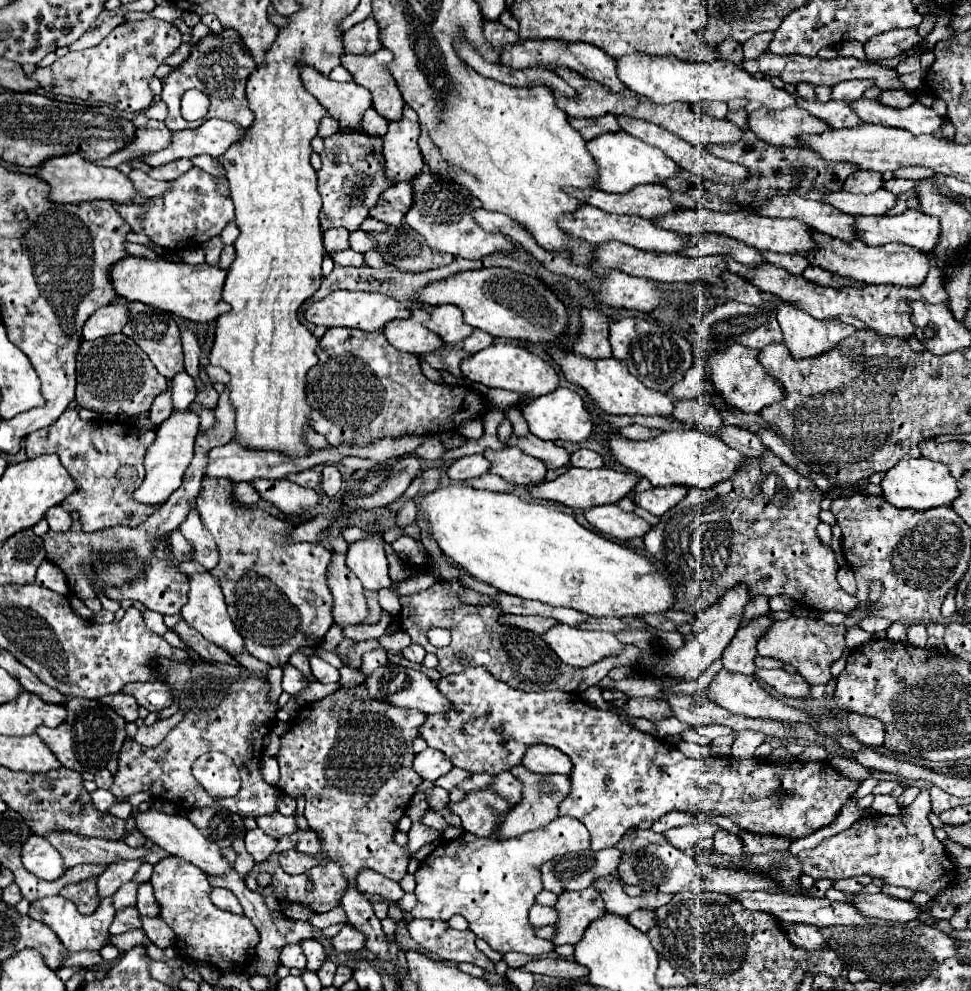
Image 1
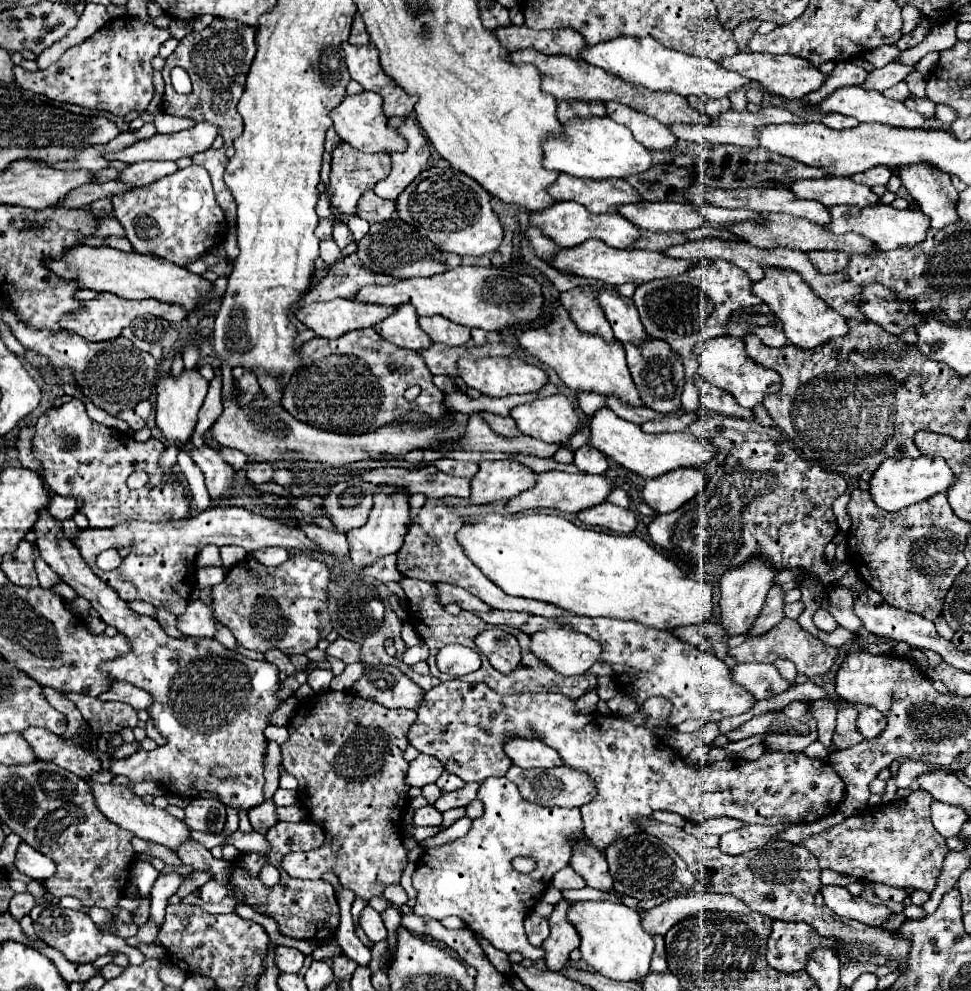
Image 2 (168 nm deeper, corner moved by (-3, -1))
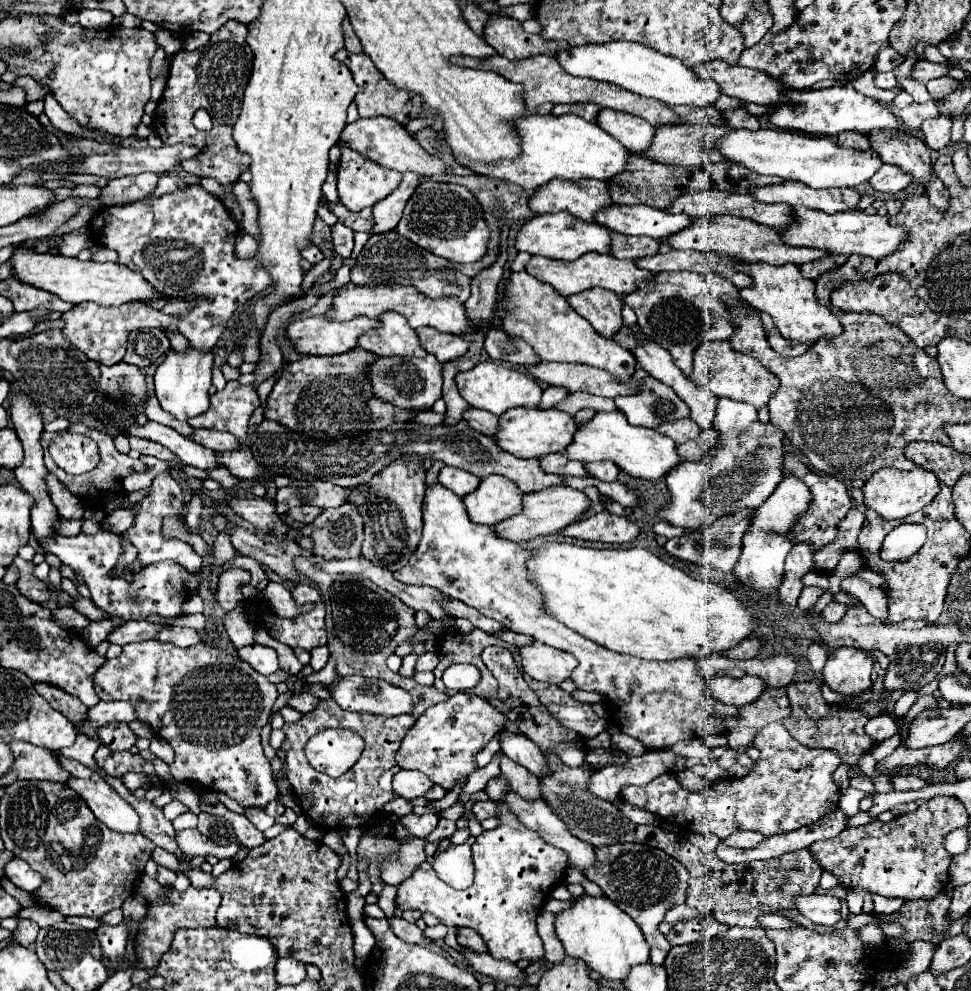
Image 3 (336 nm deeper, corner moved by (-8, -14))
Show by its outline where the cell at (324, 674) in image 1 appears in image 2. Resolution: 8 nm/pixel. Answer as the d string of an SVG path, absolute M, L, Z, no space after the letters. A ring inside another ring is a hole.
M313 667L313 669L309 671L307 683L311 685L311 689L313 689L315 693L321 693L321 691L325 693L325 691L329 691L331 679L333 679L333 671L331 671L331 669L319 669L319 667Z

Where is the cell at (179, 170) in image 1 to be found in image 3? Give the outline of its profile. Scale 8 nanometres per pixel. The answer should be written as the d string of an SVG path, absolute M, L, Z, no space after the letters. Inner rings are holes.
M152 172L116 178L108 182L100 198L104 200L104 206L124 206L130 202L138 202L144 200L156 188L156 182L158 176Z

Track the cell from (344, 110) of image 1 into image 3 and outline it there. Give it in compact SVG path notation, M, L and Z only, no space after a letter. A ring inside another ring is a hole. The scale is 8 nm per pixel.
M380 116L380 118L360 118L354 124L348 124L344 128L342 136L340 136L340 142L348 144L350 148L368 156L370 160L374 160L374 162L378 162L386 168L398 170L398 172L414 172L414 174L420 174L420 176L436 176L436 174L446 172L446 164L440 158L428 154L416 142L416 138L408 134L408 130L402 124L396 124L394 120L384 118L384 116Z

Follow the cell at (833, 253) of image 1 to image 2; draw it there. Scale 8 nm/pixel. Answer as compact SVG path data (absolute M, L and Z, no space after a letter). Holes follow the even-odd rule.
M767 215L767 219L771 219L771 223L767 223L767 227L751 227L751 223L743 223L743 227L731 227L731 233L739 235L741 239L745 239L747 243L759 247L759 249L773 249L773 247L785 247L785 249L795 249L795 251L843 251L845 255L871 255L873 251L877 251L879 247L865 239L863 235L855 235L855 233L847 233L847 235L833 235L831 231L827 231L821 225L815 225L807 219L801 217L791 217L791 215Z

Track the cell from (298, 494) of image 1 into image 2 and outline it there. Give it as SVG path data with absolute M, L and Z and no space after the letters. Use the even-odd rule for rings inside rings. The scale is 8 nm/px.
M259 461L247 463L247 479L253 481L255 485L273 483L273 475L275 475L275 469L269 463L259 463Z

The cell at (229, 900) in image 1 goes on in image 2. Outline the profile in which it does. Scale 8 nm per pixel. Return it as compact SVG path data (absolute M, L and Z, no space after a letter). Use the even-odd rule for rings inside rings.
M211 879L203 887L199 887L199 897L207 903L221 903L227 897L227 891L223 891L223 887L219 887L219 883Z

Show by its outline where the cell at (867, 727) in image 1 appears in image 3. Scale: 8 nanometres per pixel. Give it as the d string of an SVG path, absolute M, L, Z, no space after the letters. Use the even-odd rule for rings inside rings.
M880 714L880 716L874 716L868 720L866 732L874 742L882 742L882 740L894 736L898 732L898 726L890 714Z

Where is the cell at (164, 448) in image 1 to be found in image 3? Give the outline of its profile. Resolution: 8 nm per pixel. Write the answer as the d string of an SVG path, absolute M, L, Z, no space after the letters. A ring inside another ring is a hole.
M192 346L186 352L170 350L154 376L156 396L160 400L160 406L166 412L174 414L176 420L184 420L184 422L192 416L202 414L210 404L210 396L208 396L210 378L212 378L212 352L202 352Z

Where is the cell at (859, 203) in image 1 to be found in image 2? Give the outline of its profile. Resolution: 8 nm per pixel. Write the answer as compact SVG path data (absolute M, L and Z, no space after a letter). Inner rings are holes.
M827 177L827 179L801 179L791 185L791 191L799 199L813 199L825 207L835 205L855 205L855 207L875 207L881 205L881 197L869 187L853 183L851 179Z

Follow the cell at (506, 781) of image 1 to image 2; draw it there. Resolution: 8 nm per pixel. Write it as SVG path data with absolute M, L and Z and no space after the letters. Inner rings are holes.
M505 777L485 779L477 799L485 805L485 813L471 823L467 837L445 843L419 857L413 873L413 887L417 891L413 913L437 921L457 915L475 935L487 939L495 949L505 953L517 951L533 963L541 961L545 949L527 941L523 921L535 907L537 897L549 887L555 871L569 865L573 845L587 839L581 813L579 809L551 809L527 803L521 799L515 783ZM519 855L533 857L537 869L529 875L517 873L511 867L511 861Z

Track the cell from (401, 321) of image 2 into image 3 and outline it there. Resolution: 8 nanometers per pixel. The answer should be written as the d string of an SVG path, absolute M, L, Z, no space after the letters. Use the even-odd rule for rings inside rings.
M384 312L380 326L364 332L358 338L358 346L378 356L426 356L416 332L408 326L408 320L398 312Z

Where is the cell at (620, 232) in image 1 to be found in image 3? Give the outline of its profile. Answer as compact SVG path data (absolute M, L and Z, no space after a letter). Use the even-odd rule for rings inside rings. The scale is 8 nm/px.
M558 212L558 214L540 214L540 216L530 218L520 228L514 246L518 252L528 252L534 256L558 258L558 260L576 260L586 252L608 254L608 244L610 244L610 230L598 226L596 222L576 220L568 212Z

